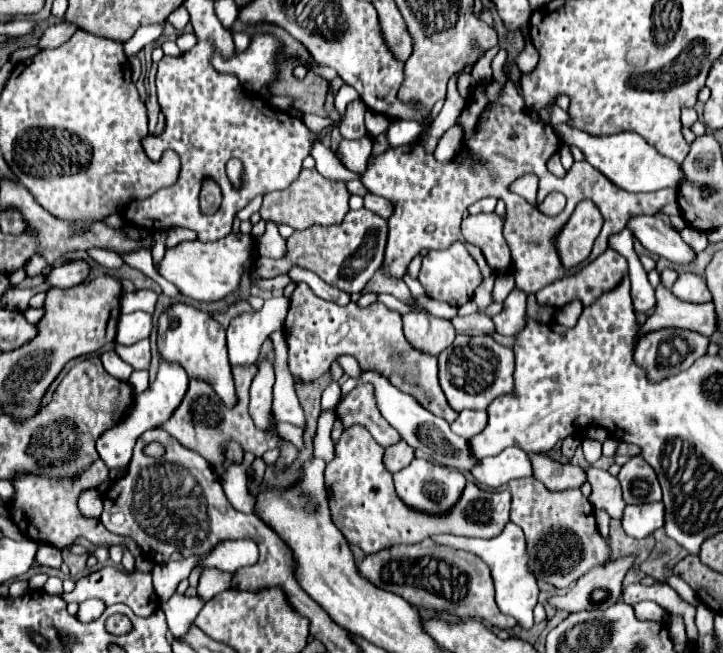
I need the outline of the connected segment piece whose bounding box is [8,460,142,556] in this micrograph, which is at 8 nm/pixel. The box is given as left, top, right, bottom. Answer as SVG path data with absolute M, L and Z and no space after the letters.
M96 460L88 470L84 470L76 482L72 482L72 480L56 482L56 480L48 480L48 478L40 478L40 476L30 476L30 474L16 476L16 480L12 482L14 488L16 488L16 496L14 496L14 500L12 500L10 508L8 508L10 516L18 524L22 534L26 534L30 538L40 538L40 542L46 542L46 544L56 546L60 550L68 550L78 536L86 536L92 544L98 544L98 546L126 544L134 556L140 556L142 550L132 542L132 539L120 538L120 536L108 532L100 524L98 518L84 518L78 512L76 502L78 502L80 490L98 488L108 478L110 478L110 470L104 466L102 460Z

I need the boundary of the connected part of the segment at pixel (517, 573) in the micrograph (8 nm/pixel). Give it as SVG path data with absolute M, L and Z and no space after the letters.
M508 522L506 528L502 530L502 534L498 534L496 538L484 540L484 538L464 538L464 536L452 536L452 534L436 534L432 536L432 540L440 546L450 546L450 548L460 548L466 552L474 552L476 556L480 556L492 570L492 578L494 578L494 586L496 586L496 604L500 608L502 614L512 616L520 628L530 630L532 628L532 610L538 602L538 586L536 586L536 578L534 574L528 570L528 558L526 558L526 540L524 534L520 530L520 526L516 526L514 522Z

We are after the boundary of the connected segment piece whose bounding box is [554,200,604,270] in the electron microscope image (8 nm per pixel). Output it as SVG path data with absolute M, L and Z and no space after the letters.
M588 200L580 202L574 208L572 216L568 218L568 222L564 224L564 228L558 232L558 236L554 240L564 268L570 270L589 257L603 222L598 208Z

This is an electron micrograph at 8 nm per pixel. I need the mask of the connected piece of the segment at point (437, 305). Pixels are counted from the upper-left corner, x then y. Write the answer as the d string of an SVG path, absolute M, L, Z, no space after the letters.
M424 298L418 306L424 306L426 310L436 317L445 318L451 320L455 316L457 316L457 307L450 306L446 302L440 302L431 298Z

